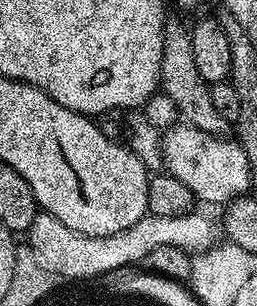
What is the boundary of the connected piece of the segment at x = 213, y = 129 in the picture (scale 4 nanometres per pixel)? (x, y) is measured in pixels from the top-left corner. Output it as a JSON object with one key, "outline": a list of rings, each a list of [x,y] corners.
{"outline":[[[169,18],[164,25],[164,44],[162,45],[162,65],[160,66],[159,90],[170,101],[174,101],[176,114],[185,124],[204,133],[227,136],[230,125],[226,117],[214,109],[214,101],[210,98],[210,84],[198,73],[198,65],[194,65],[194,48],[190,46],[190,31],[178,20]]]}

